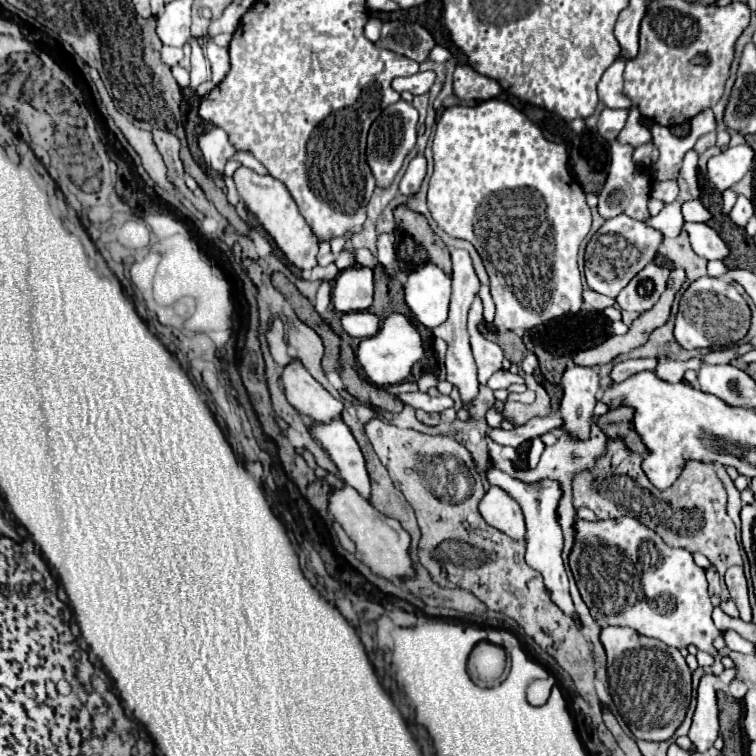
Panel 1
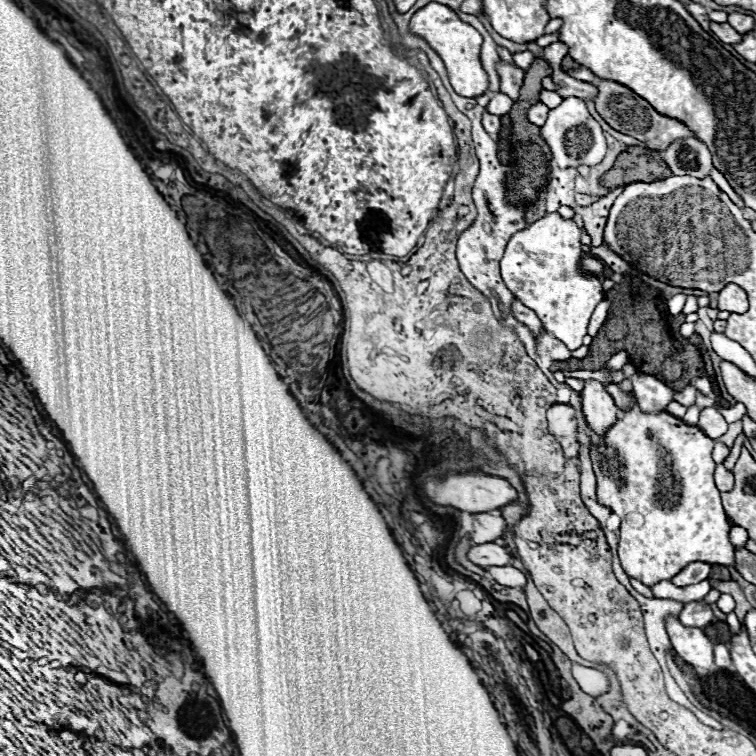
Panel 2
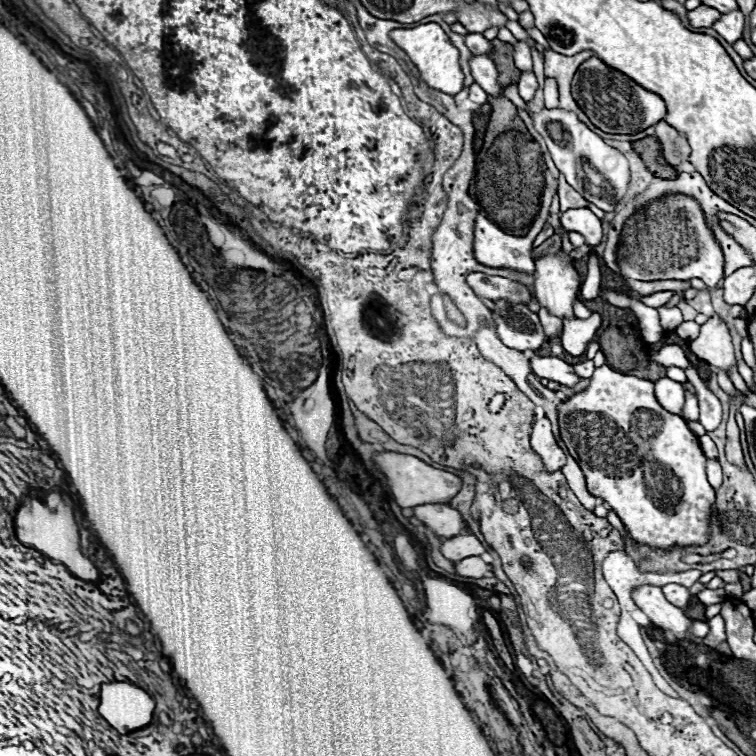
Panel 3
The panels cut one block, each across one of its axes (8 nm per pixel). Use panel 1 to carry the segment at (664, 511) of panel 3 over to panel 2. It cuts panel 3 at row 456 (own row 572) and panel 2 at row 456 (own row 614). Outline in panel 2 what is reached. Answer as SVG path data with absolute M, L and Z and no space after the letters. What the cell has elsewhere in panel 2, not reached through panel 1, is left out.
M634 404L630 410L624 412L624 416L606 432L606 436L602 440L594 438L592 442L592 450L590 450L590 456L592 456L592 464L594 464L594 472L596 472L596 478L598 478L598 502L608 506L614 514L618 514L622 518L622 526L620 526L620 542L618 542L618 556L620 556L620 562L622 562L622 568L624 572L630 576L630 578L636 578L640 580L642 584L646 586L654 586L662 580L670 580L674 578L678 572L682 572L688 564L692 562L708 562L708 564L722 564L722 566L736 566L736 560L734 560L734 548L732 544L728 542L728 520L726 520L726 512L720 504L720 490L716 488L714 484L714 470L716 470L716 464L712 460L712 448L714 448L714 440L710 440L702 430L698 430L696 426L688 426L684 424L682 420L670 416L668 412L654 412L654 414L646 414L638 408L638 404Z

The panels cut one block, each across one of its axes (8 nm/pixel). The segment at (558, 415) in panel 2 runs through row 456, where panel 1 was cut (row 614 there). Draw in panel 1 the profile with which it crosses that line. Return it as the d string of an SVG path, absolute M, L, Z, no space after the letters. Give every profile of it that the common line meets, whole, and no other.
M492 466L486 472L486 478L490 484L504 488L520 504L524 518L526 518L526 562L528 562L528 566L532 566L534 570L538 570L542 574L544 584L550 590L554 604L560 606L564 614L574 616L576 610L568 596L568 576L566 576L566 568L564 568L564 560L562 560L564 536L562 536L562 528L558 524L558 514L556 514L556 508L562 498L560 484L556 480L538 480L538 482L528 484L528 482L508 476L506 472L498 470L496 466Z

